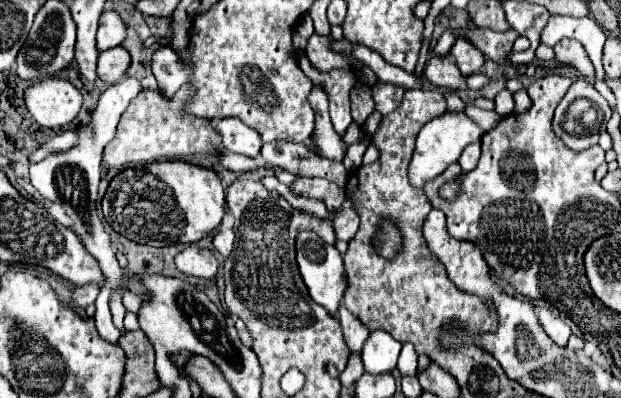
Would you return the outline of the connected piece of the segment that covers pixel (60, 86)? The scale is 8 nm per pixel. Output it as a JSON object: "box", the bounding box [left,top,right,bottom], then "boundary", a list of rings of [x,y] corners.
{"box":[26,79,82,129],"boundary":[[[42,79],[26,89],[26,105],[34,121],[48,129],[64,127],[74,121],[82,107],[80,91],[64,79]]]}

